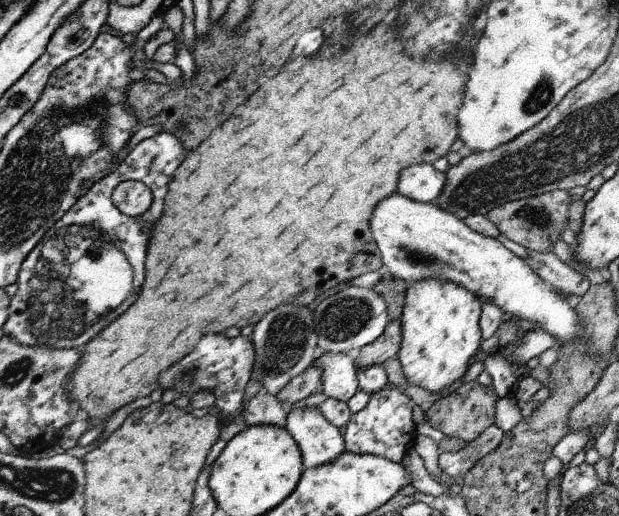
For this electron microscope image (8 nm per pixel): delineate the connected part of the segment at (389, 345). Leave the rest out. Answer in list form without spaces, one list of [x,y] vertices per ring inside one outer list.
[[[389,320],[377,339],[359,348],[359,353],[352,359],[354,370],[363,370],[375,364],[383,365],[386,360],[393,359],[400,346],[400,331],[400,321]]]

